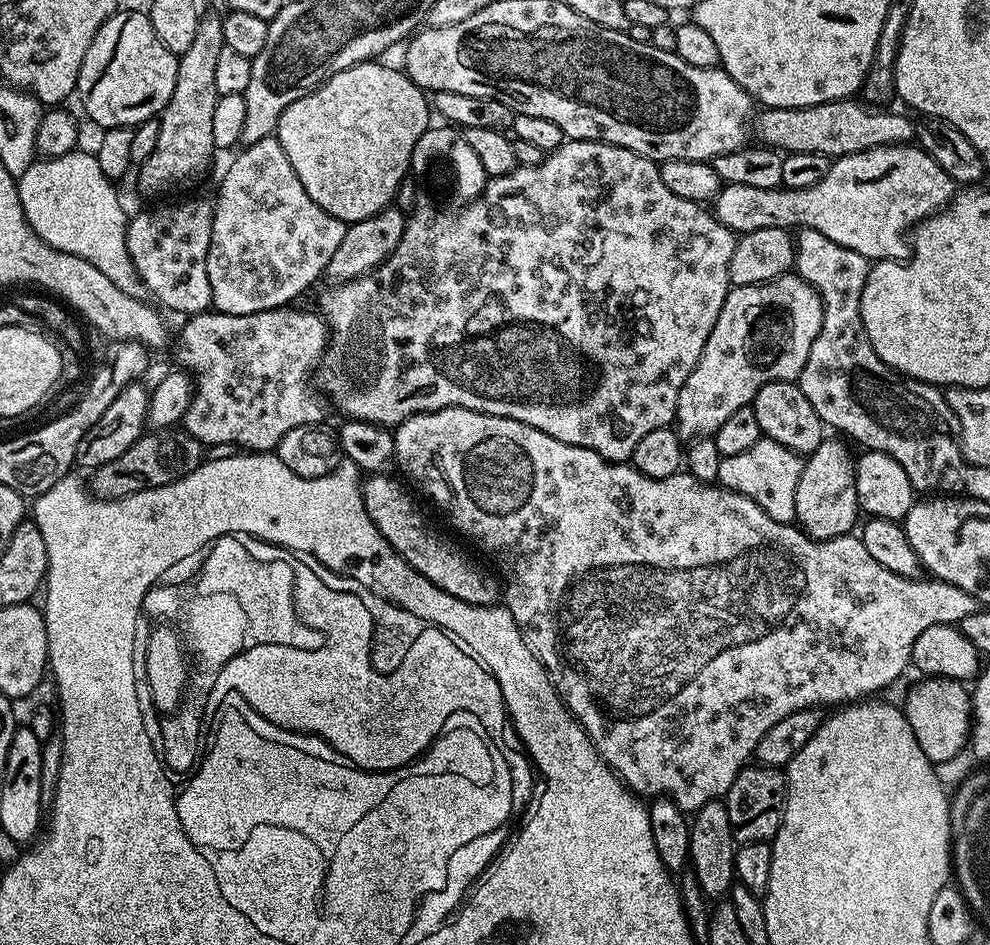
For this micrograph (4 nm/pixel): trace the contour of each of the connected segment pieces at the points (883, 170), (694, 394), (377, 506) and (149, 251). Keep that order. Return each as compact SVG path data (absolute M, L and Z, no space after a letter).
M915 143L887 144L858 154L835 157L826 170L826 178L806 188L763 188L724 184L714 201L714 215L722 226L731 232L743 234L763 228L799 230L809 228L826 234L830 242L862 254L869 262L882 260L899 261L907 257L910 244L906 237L922 220L948 207L958 192L958 185L950 174L933 158L931 151L915 148Z
M785 274L764 284L733 287L718 314L718 322L714 322L714 330L710 330L710 338L706 338L699 362L678 394L675 427L689 428L696 438L711 437L734 410L749 407L762 386L779 380L799 381L802 366L806 366L806 358L810 358L810 346L820 333L823 309L820 295L795 274Z
M372 474L363 481L364 509L374 526L390 542L392 549L422 578L430 578L438 590L462 598L471 604L495 604L501 599L502 588L495 575L487 576L458 545L447 540L440 532L431 532L418 505L412 501L413 493L403 488L388 474Z
M211 199L184 200L181 204L168 204L165 208L148 208L127 221L129 256L142 283L148 288L149 297L157 305L165 304L183 314L207 312L212 308L206 258L210 250L213 207Z

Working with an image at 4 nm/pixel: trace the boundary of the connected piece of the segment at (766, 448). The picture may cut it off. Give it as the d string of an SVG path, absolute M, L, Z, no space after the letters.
M762 438L750 446L750 450L742 450L742 454L725 456L718 466L718 481L731 492L750 498L774 522L791 524L796 519L796 503L794 494L798 490L798 478L804 469L804 460L792 449L782 446L782 442L774 442Z

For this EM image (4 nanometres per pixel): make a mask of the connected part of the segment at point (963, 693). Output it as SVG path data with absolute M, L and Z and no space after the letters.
M945 676L920 678L905 694L902 707L905 718L910 722L910 730L914 730L914 738L918 738L918 746L922 746L922 754L926 754L933 764L943 766L963 748L965 751L972 730L972 698L961 681Z

